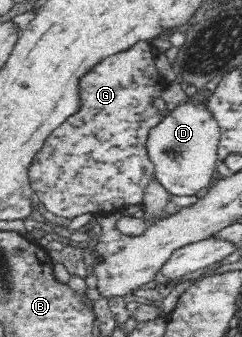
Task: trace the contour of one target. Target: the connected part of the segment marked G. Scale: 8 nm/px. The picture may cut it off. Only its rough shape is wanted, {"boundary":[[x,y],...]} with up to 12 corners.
{"boundary":[[149,42],[91,65],[29,165],[51,215],[114,216],[154,180]]}

